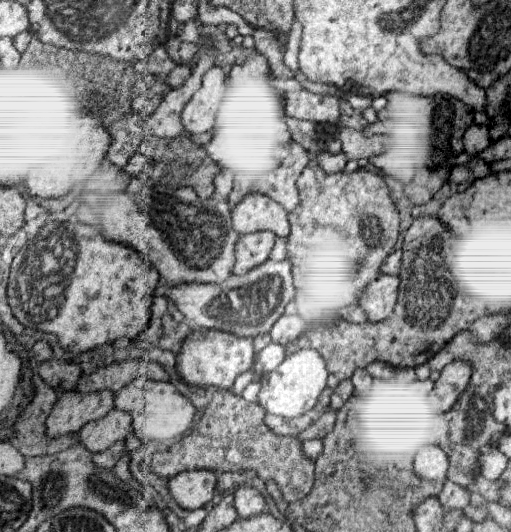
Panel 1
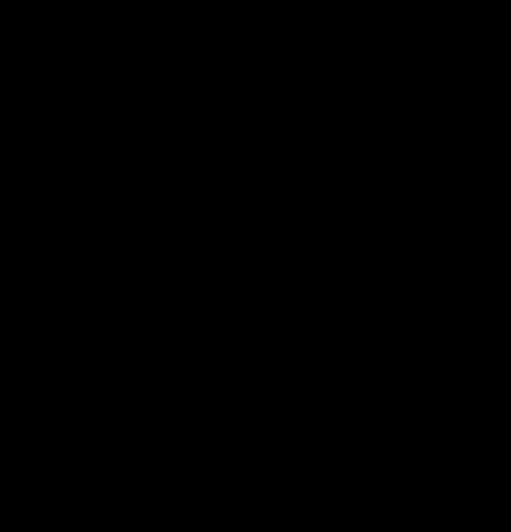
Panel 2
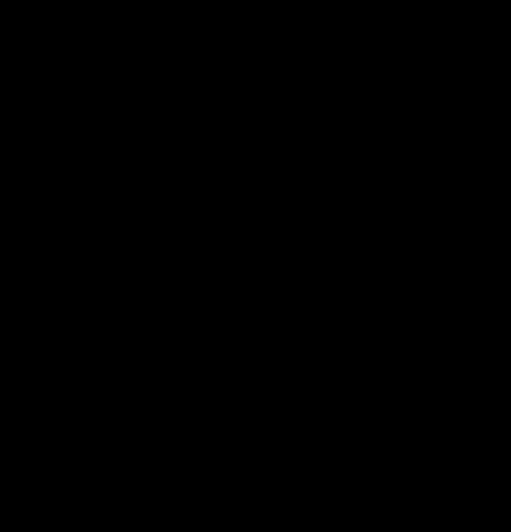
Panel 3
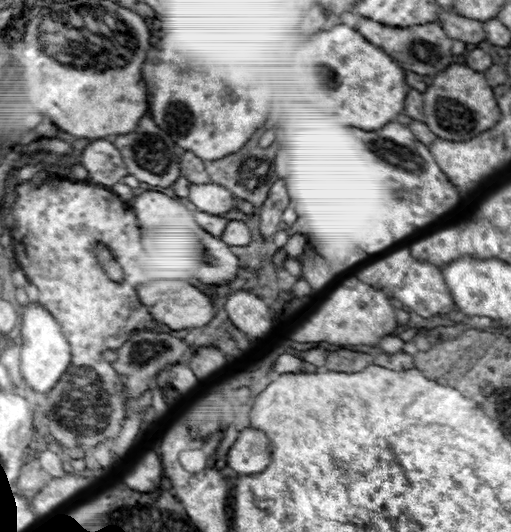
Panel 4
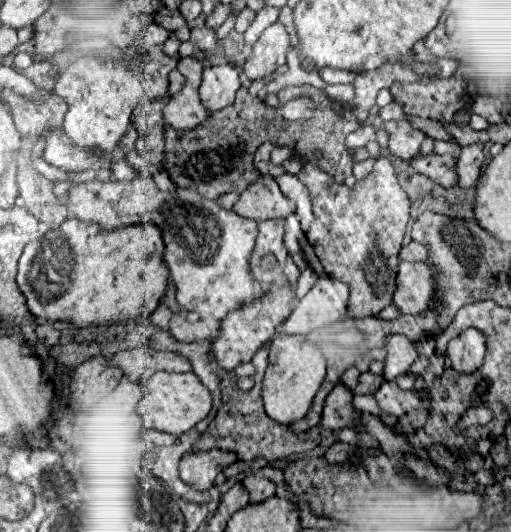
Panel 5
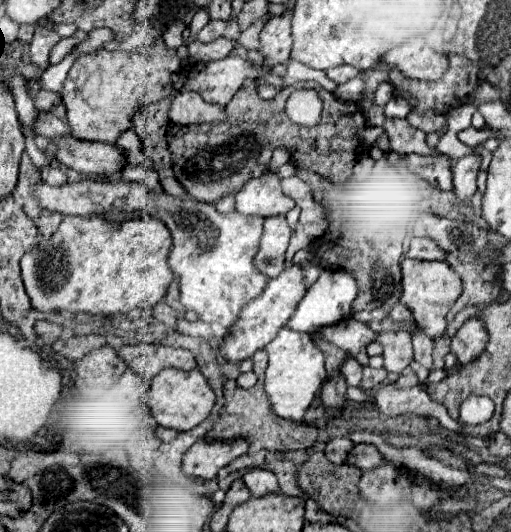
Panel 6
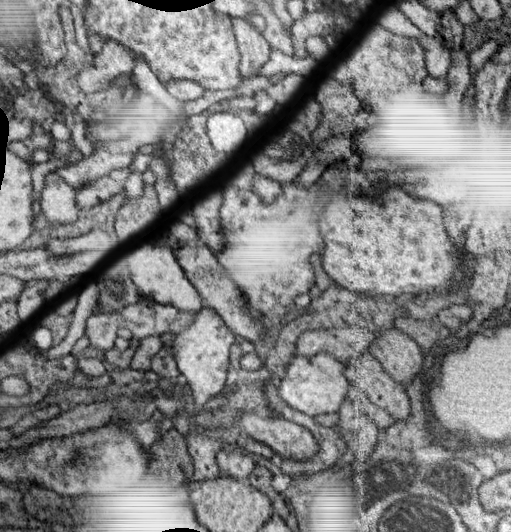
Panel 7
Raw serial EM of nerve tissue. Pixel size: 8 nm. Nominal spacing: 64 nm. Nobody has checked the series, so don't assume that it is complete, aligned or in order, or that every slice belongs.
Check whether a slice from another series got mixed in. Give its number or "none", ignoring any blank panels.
4

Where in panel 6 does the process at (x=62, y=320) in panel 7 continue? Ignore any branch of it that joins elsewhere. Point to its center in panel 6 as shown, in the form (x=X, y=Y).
(x=442, y=345)

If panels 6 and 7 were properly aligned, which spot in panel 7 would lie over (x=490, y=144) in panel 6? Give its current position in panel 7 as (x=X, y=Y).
(x=31, y=156)

